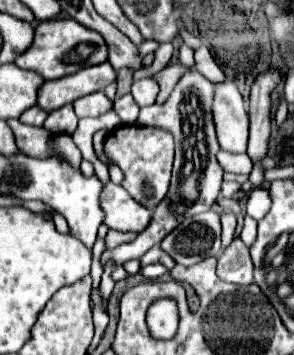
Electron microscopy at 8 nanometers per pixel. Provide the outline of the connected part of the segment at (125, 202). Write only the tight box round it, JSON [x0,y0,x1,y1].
[102,184,150,232]

